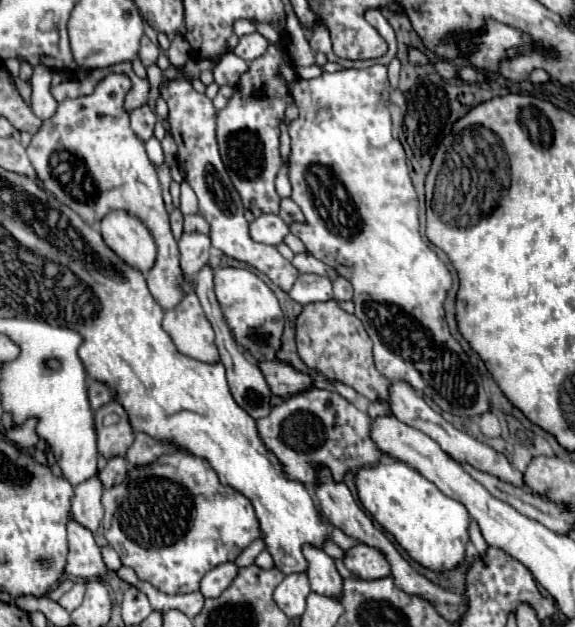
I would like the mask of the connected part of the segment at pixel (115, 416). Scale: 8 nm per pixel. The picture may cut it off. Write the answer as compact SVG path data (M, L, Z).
M111 401L95 411L95 431L97 431L97 451L105 459L125 455L133 441L133 429L127 421L127 413L117 401Z

